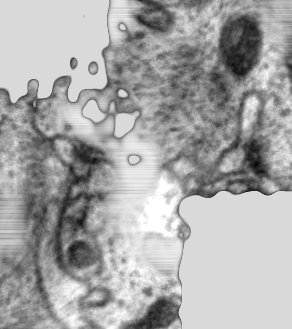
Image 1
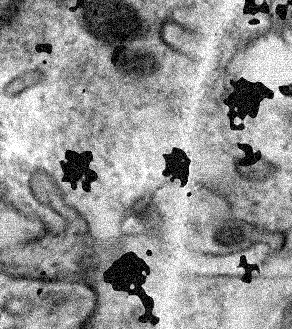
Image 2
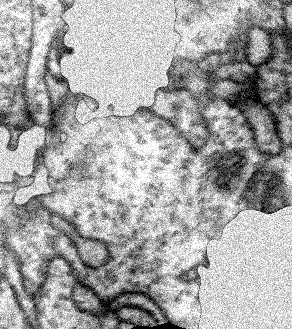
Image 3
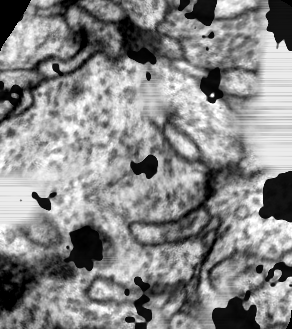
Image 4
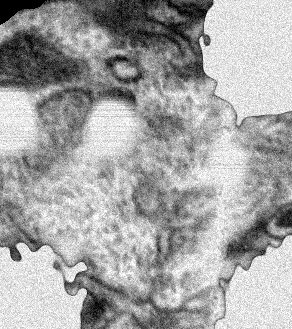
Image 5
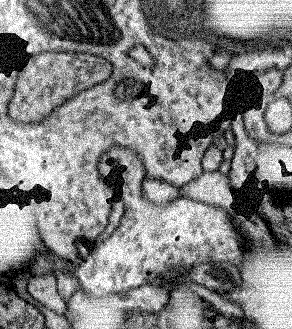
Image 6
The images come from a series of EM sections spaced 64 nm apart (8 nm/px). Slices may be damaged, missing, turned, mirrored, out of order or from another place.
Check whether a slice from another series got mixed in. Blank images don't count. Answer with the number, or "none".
none

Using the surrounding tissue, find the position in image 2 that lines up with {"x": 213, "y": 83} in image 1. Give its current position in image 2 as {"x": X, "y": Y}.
{"x": 127, "y": 63}

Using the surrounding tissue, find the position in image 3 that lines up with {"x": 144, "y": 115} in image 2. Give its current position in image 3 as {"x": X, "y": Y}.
{"x": 177, "y": 158}

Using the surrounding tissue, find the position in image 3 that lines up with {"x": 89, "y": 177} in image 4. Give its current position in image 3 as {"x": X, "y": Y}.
{"x": 166, "y": 206}

